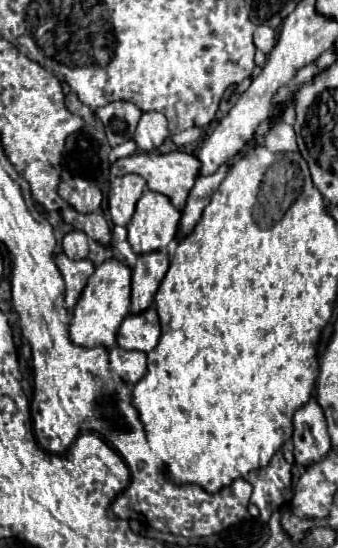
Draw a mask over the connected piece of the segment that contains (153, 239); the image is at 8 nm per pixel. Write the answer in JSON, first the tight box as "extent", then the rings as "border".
{"extent":[127,190,181,252],"border":[[[145,190],[137,200],[137,210],[127,224],[129,244],[133,252],[169,252],[169,246],[177,238],[177,230],[181,226],[181,214],[173,208],[169,198]]]}

